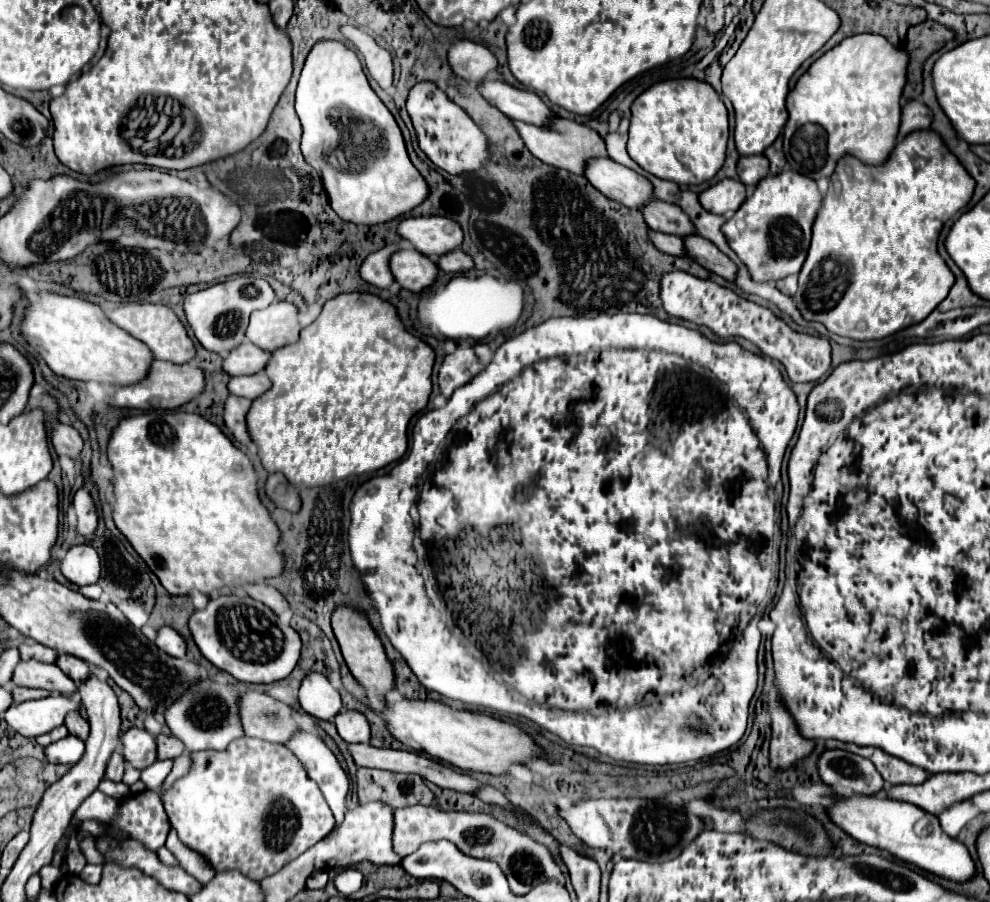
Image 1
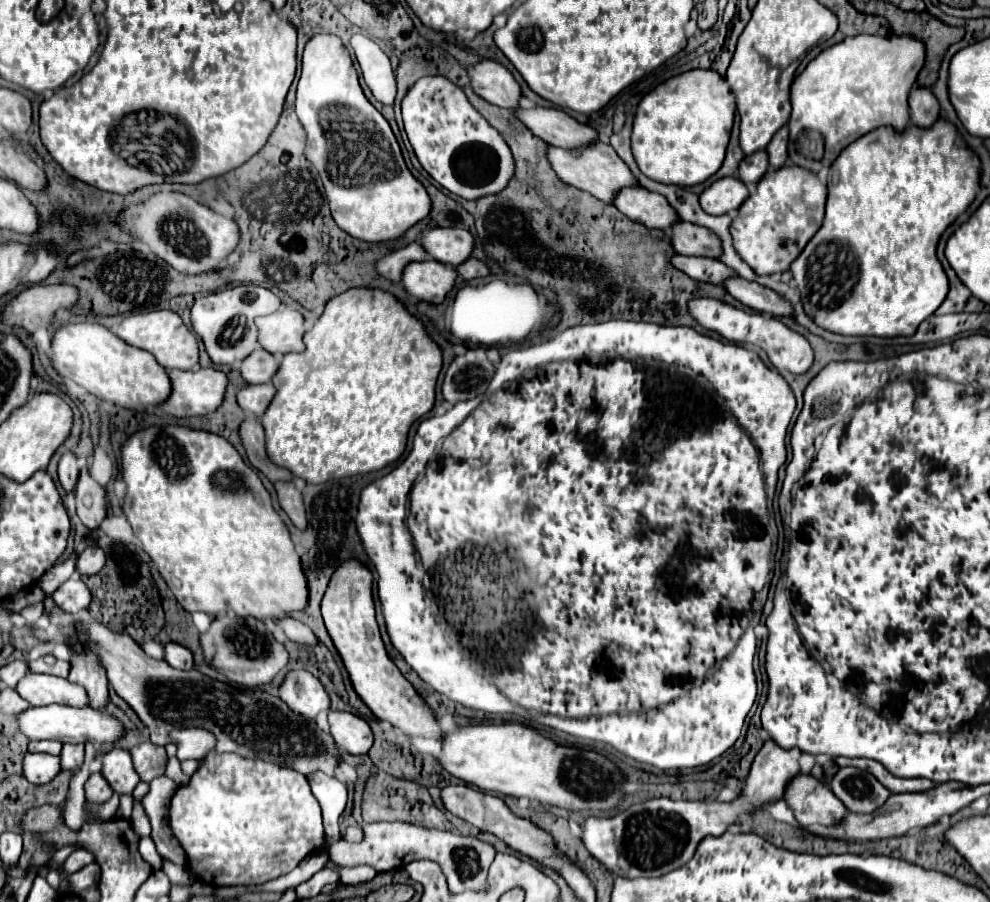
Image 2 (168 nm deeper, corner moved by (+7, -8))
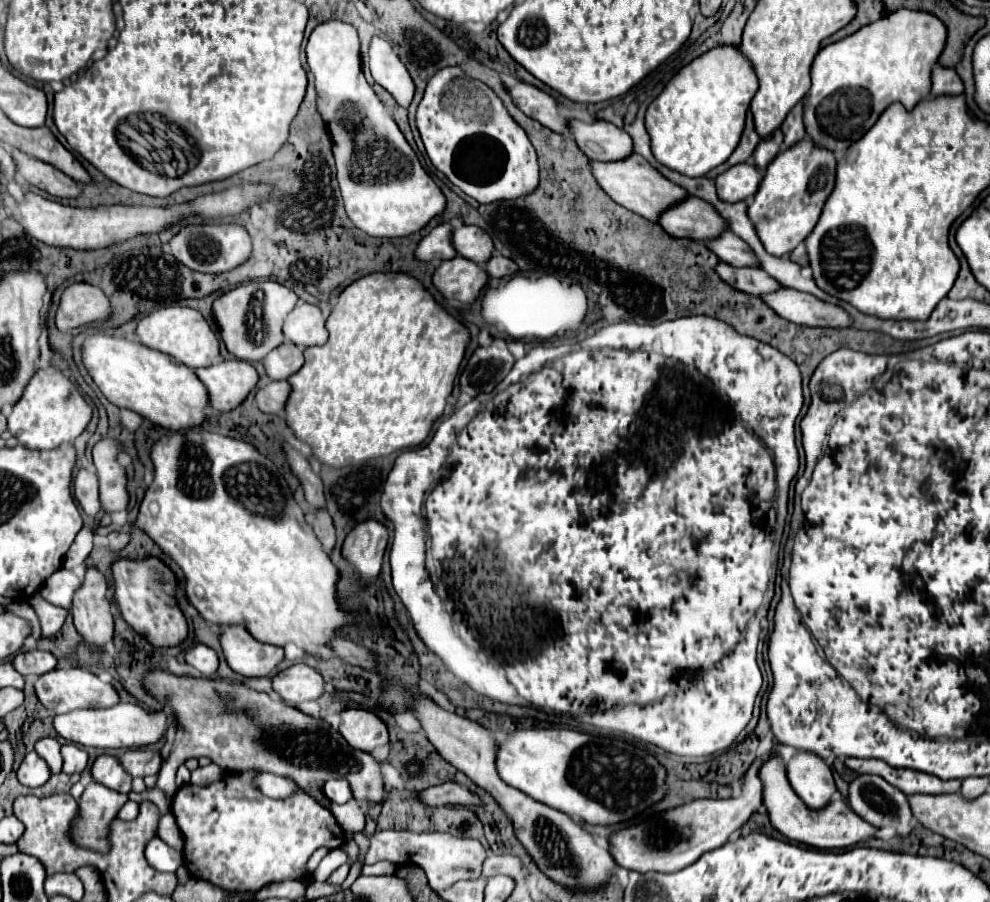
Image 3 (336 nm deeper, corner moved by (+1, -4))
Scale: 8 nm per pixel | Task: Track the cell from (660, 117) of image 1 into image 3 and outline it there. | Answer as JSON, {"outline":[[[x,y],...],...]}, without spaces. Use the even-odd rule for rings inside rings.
{"outline":[[[717,46],[681,68],[649,104],[645,114],[645,128],[657,162],[693,178],[705,176],[723,164],[739,144],[745,114],[757,86],[751,64],[747,64],[739,48],[733,46]]]}

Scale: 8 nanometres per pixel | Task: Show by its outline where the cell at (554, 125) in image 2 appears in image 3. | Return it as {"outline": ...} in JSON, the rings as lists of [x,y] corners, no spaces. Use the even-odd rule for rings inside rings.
{"outline":[[[567,118],[567,124],[575,144],[591,160],[621,160],[623,156],[627,156],[627,152],[633,152],[627,132],[613,126],[611,122],[583,122],[577,118]]]}

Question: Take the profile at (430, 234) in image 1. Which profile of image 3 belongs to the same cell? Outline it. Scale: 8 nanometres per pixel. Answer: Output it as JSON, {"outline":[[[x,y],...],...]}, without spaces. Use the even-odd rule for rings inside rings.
{"outline":[[[459,226],[451,232],[451,244],[459,256],[483,266],[483,260],[491,256],[493,242],[487,232],[477,226]]]}

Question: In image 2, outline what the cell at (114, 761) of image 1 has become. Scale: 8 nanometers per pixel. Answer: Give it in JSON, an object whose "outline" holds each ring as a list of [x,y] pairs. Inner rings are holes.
{"outline":[[[95,772],[89,776],[89,780],[85,782],[85,796],[87,796],[87,802],[91,804],[105,804],[113,796],[113,790],[109,788],[101,772]]]}

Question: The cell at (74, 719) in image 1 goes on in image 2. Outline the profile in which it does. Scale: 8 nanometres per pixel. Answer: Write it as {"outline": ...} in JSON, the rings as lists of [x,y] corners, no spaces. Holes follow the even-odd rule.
{"outline":[[[63,744],[61,750],[61,768],[69,772],[77,772],[83,766],[83,744]]]}

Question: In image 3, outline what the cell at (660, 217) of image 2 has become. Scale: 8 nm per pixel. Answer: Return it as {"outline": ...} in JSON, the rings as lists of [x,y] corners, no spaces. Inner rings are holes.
{"outline":[[[695,196],[677,202],[673,208],[667,208],[659,216],[659,226],[671,236],[691,240],[709,240],[727,228],[723,220],[719,220],[715,208]]]}

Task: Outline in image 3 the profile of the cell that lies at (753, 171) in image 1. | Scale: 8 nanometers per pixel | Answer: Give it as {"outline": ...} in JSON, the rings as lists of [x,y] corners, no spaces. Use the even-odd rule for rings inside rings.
{"outline":[[[773,132],[769,138],[763,138],[763,140],[757,144],[755,152],[753,152],[753,164],[755,164],[757,168],[765,170],[767,164],[769,164],[769,162],[777,156],[777,152],[781,150],[781,148],[779,148],[781,144],[783,144],[783,134],[781,134],[781,132]]]}

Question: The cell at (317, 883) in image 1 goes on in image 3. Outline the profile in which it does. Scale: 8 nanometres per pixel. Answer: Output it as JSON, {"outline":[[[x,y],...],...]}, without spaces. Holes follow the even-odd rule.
{"outline":[[[381,861],[373,865],[365,865],[362,868],[361,875],[365,876],[382,876],[382,875],[393,875],[396,871],[396,865],[391,862]]]}

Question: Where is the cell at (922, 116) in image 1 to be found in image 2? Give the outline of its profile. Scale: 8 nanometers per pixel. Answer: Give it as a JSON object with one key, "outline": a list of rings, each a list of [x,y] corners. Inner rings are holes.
{"outline":[[[915,86],[909,96],[909,108],[911,108],[911,122],[917,126],[929,126],[939,116],[939,100],[935,98],[931,88]]]}

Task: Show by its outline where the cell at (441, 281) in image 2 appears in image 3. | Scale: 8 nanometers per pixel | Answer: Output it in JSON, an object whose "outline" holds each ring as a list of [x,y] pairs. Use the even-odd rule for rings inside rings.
{"outline":[[[455,256],[451,260],[443,260],[435,268],[431,282],[445,298],[471,304],[479,296],[481,288],[487,284],[487,274],[479,264]]]}

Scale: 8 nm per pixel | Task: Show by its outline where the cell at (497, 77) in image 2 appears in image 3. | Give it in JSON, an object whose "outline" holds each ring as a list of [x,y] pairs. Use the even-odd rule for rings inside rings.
{"outline":[[[517,82],[515,86],[507,86],[507,92],[511,94],[515,106],[527,116],[533,116],[537,122],[541,122],[551,130],[557,130],[557,132],[567,130],[567,118],[557,114],[555,100],[543,90],[527,82]]]}

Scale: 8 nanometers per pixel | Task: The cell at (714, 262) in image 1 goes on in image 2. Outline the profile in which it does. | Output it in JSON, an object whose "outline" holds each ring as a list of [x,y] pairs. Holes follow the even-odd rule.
{"outline":[[[733,278],[727,280],[725,288],[733,298],[737,298],[739,302],[743,302],[745,306],[757,312],[765,312],[771,316],[793,316],[793,308],[789,308],[789,300],[781,300],[777,292],[757,282],[749,282],[745,278],[737,278],[737,280]]]}

